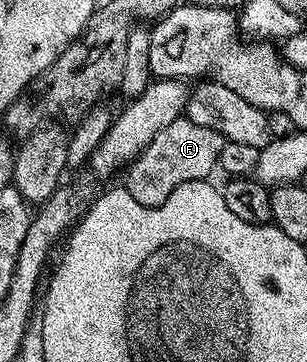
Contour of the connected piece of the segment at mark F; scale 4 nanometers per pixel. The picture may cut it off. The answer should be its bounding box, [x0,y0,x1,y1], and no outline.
[124,117,223,207]

